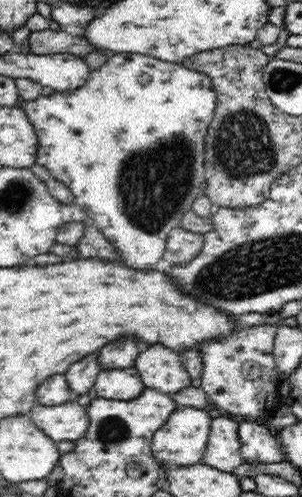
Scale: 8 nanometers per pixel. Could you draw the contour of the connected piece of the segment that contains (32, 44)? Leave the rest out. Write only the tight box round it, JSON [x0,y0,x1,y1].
[29,30,100,58]

